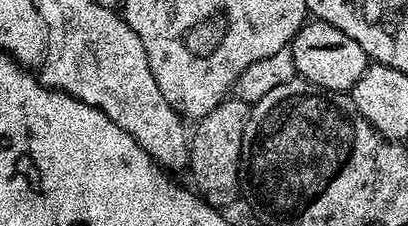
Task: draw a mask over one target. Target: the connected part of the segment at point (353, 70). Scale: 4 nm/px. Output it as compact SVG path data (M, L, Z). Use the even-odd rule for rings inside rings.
M318 19L308 20L301 26L291 40L289 48L293 55L296 74L302 80L312 81L317 87L338 93L353 88L369 64L367 52L363 50L361 43L349 39L345 31Z

